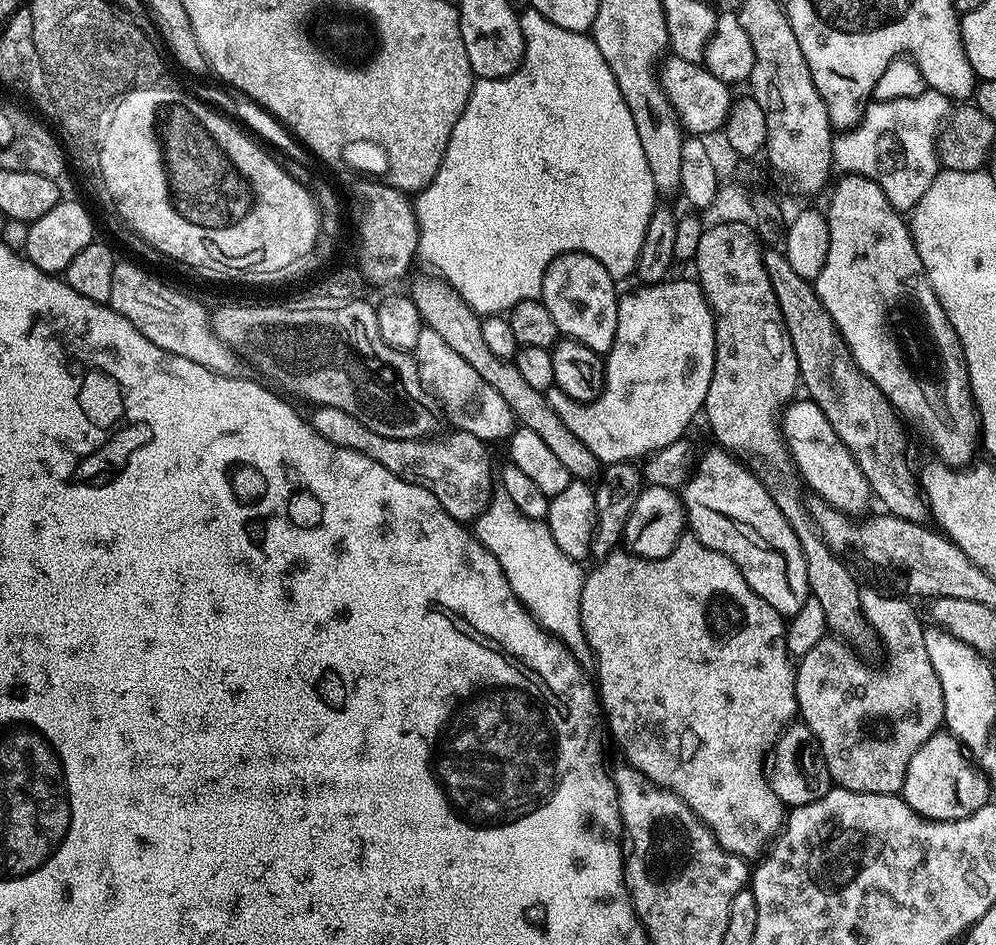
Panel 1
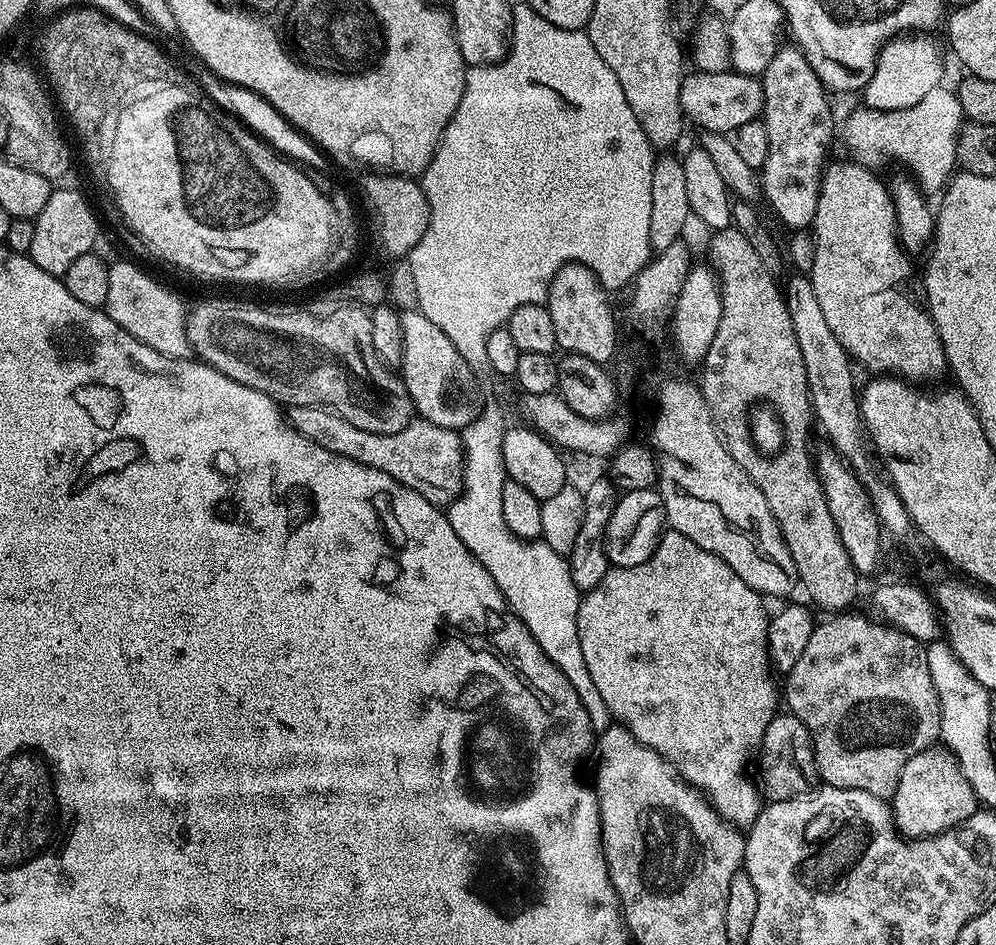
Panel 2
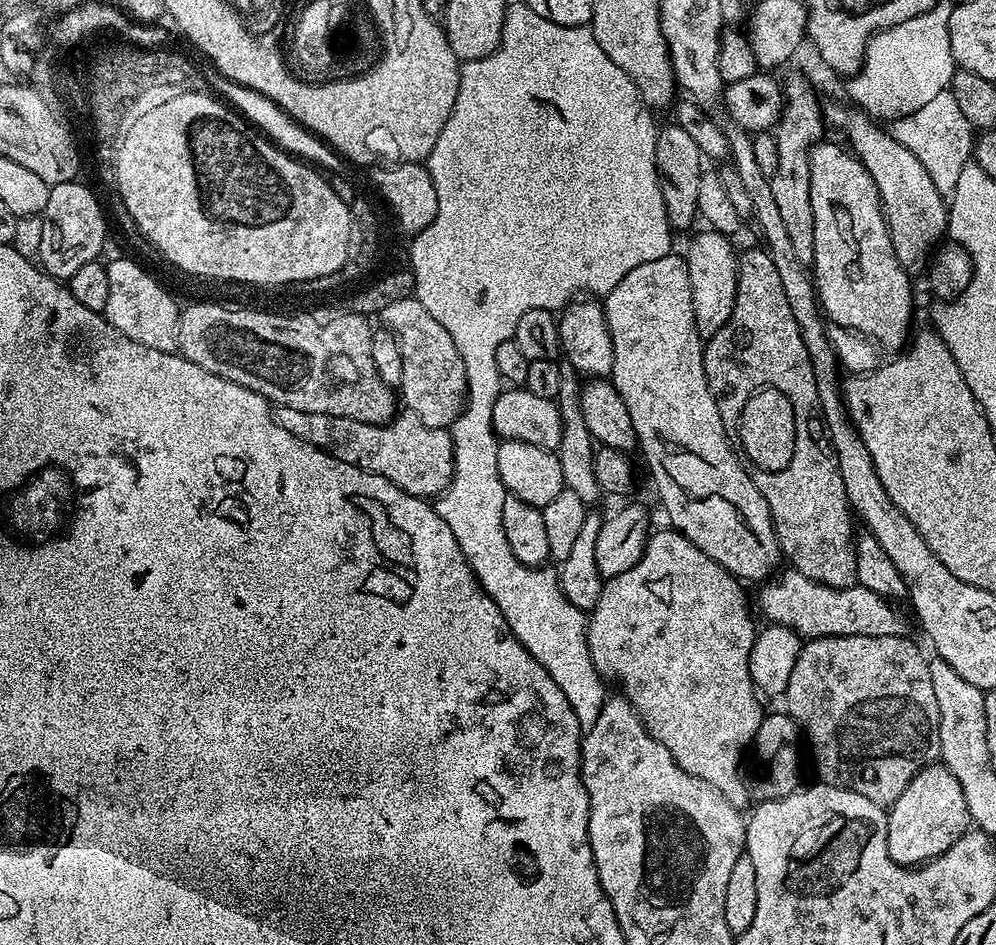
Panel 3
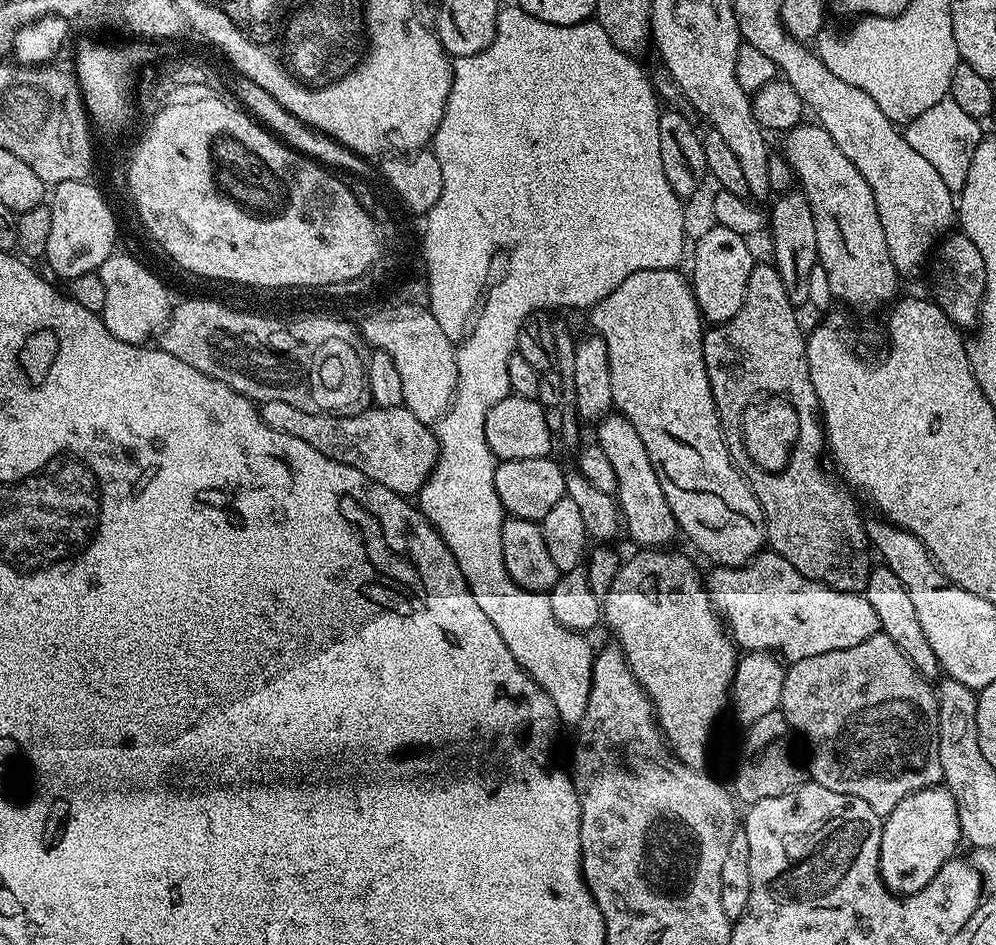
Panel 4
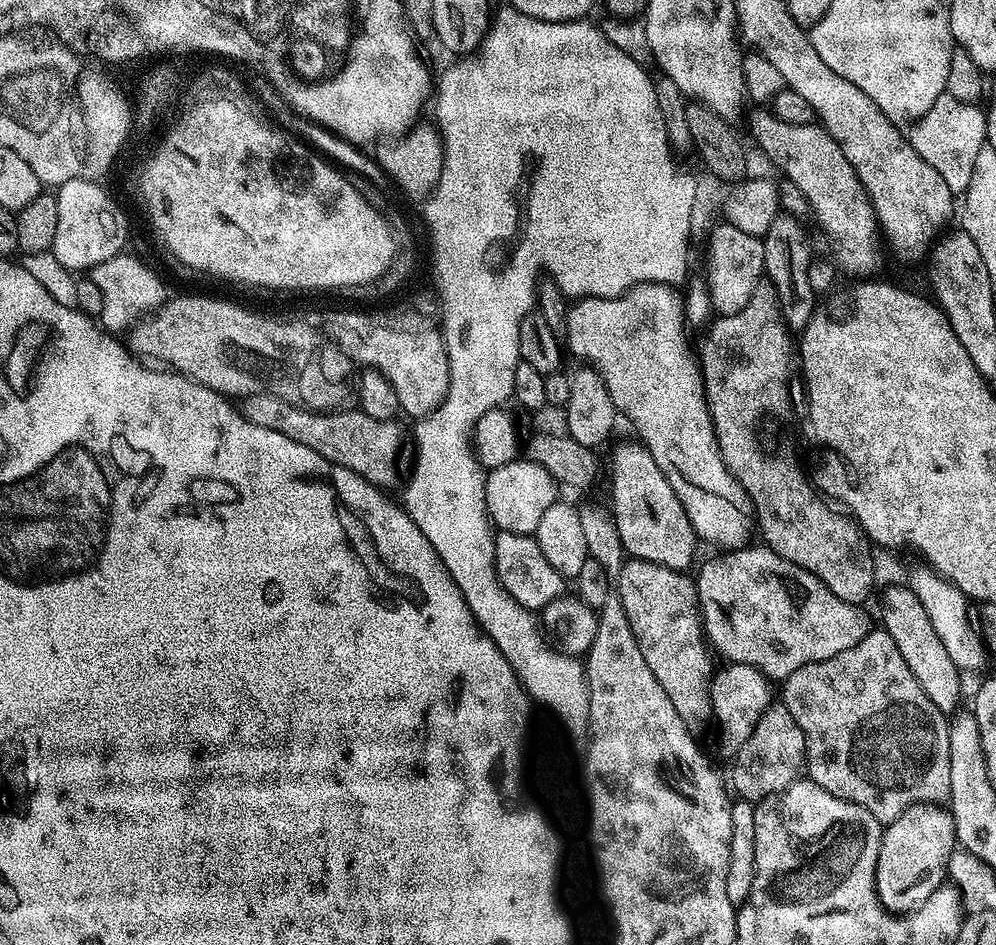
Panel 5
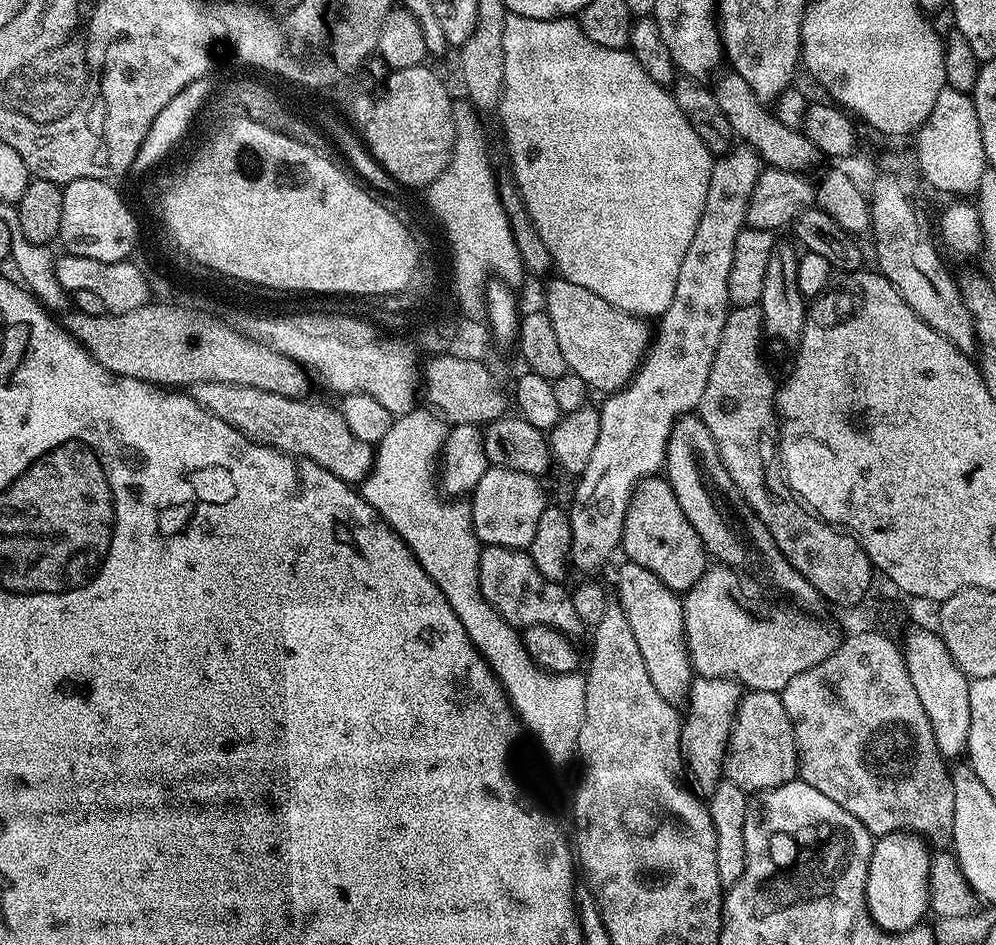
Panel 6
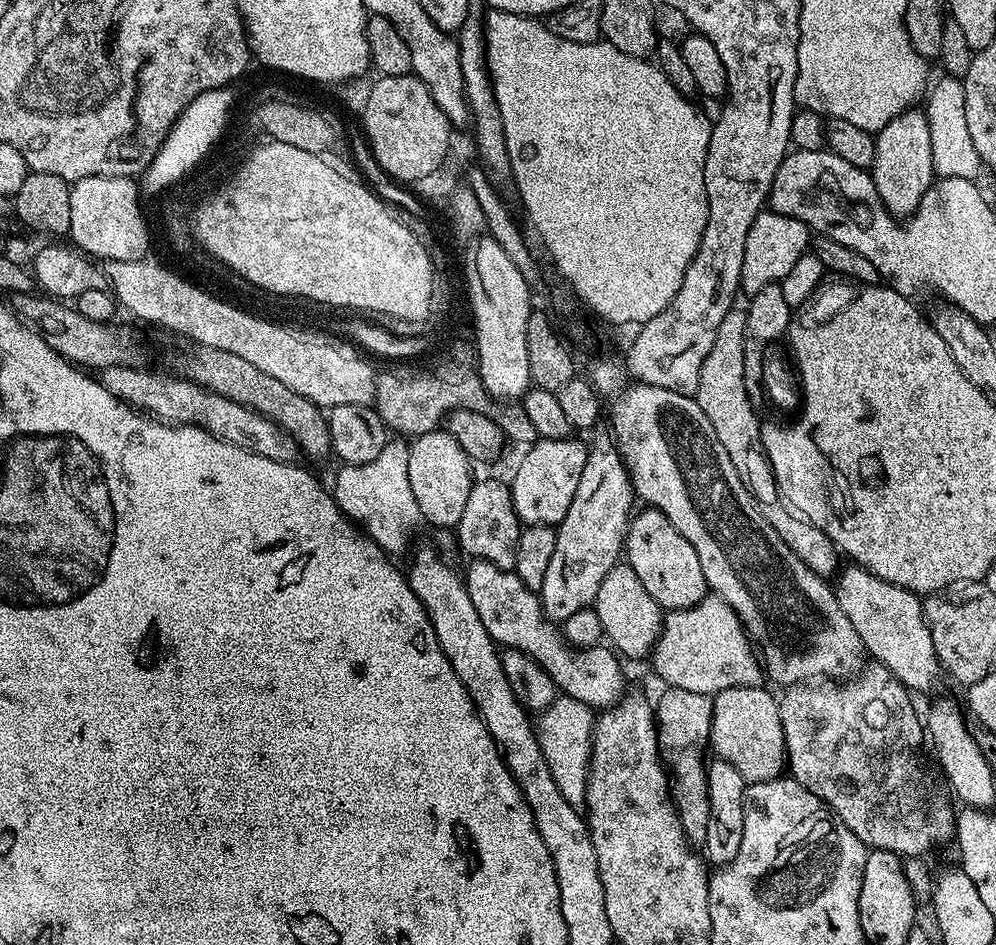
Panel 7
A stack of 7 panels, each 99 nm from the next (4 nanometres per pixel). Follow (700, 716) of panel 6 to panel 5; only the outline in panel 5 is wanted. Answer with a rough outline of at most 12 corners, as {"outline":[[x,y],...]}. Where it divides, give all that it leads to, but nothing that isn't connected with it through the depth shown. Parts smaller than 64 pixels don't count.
{"outline":[[725,663],[707,698],[724,762],[773,703],[768,677]]}

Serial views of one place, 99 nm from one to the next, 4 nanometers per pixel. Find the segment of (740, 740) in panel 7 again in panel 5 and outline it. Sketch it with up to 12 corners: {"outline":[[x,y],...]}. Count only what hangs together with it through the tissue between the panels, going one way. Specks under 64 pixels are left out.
{"outline":[[768,705],[732,757],[735,795],[779,797],[805,771],[806,738]]}

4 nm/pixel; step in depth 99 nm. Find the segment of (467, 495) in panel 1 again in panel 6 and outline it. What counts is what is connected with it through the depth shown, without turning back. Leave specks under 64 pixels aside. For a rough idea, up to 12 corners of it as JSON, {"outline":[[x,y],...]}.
{"outline":[[226,382],[191,385],[253,444],[359,485],[373,445],[339,407]]}

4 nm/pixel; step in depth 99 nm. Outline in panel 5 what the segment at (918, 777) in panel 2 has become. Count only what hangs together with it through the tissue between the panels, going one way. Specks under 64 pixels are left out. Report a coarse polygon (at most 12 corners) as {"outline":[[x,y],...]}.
{"outline":[[916,805],[880,837],[876,893],[919,910],[957,848],[952,813]]}

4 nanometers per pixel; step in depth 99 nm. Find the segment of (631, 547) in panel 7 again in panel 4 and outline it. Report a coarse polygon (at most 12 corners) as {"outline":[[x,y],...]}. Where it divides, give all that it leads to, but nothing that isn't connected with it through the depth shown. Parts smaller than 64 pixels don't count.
{"outline":[[605,415],[594,443],[614,466],[629,538],[671,545],[676,519],[626,417]]}

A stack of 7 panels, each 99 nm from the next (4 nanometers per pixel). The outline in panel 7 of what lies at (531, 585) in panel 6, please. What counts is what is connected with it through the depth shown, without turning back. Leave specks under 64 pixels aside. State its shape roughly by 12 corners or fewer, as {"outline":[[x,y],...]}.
{"outline":[[473,559],[470,602],[525,652],[594,710],[626,692],[611,647],[577,648],[515,571]]}

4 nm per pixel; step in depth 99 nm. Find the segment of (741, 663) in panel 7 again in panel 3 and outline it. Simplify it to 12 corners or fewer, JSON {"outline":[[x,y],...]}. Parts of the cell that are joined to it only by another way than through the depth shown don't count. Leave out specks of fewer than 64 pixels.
{"outline":[[788,566],[763,581],[765,621],[801,638],[907,637],[897,605]]}

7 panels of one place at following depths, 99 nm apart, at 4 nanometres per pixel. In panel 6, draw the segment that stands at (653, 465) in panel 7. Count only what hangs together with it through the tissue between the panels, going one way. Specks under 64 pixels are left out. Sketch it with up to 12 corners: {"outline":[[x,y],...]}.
{"outline":[[699,415],[672,425],[663,471],[713,561],[801,609],[786,562]]}

